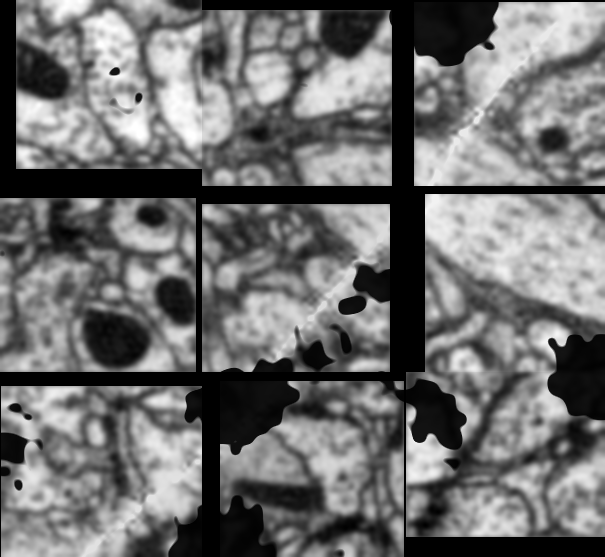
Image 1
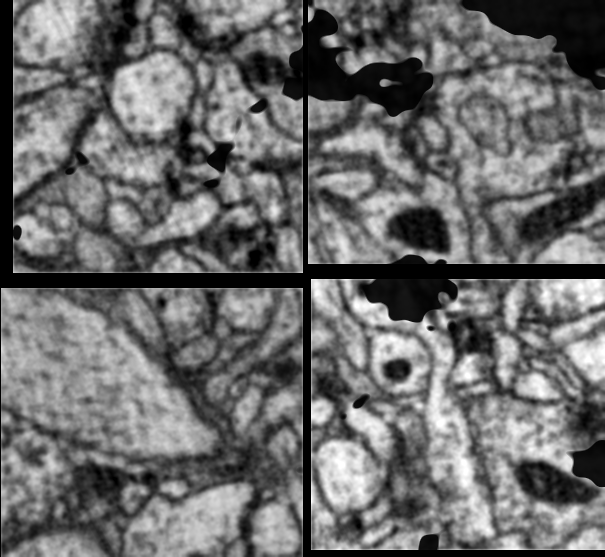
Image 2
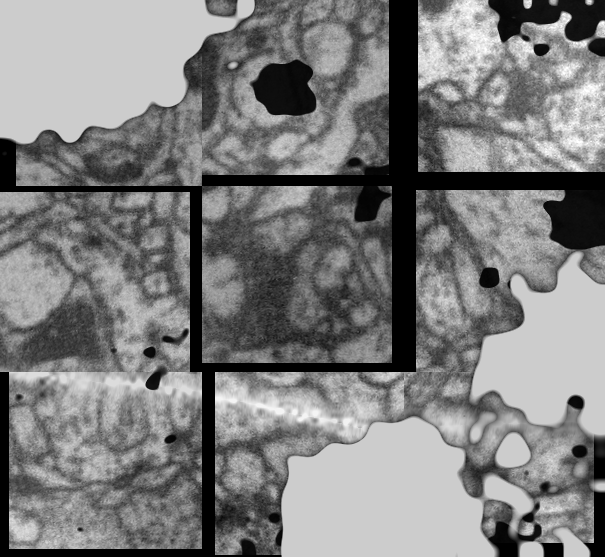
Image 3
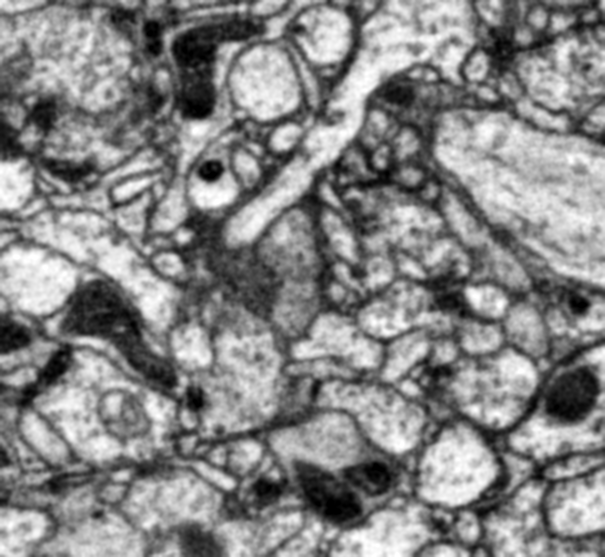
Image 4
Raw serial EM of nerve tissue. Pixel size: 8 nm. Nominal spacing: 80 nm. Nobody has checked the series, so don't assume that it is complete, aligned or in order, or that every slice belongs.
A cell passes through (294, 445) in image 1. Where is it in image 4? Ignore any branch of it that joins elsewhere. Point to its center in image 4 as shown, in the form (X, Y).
(392, 423)

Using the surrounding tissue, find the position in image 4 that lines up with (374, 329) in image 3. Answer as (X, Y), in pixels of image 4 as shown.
(393, 297)

